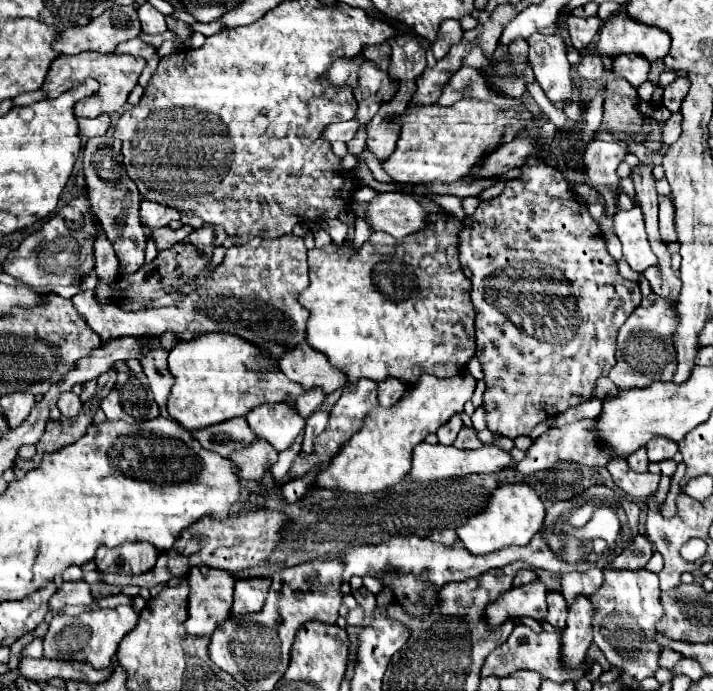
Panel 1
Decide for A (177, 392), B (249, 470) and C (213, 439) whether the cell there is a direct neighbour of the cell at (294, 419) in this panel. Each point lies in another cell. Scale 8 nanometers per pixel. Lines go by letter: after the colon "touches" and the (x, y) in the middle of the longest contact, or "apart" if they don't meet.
A: touches (277, 402)
B: touches (269, 443)
C: touches (251, 428)

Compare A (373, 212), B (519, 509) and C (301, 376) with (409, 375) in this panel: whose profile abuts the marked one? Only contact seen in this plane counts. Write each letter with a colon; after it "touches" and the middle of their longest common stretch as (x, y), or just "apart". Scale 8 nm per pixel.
A: touches (406, 235)
B: apart
C: touches (327, 359)

